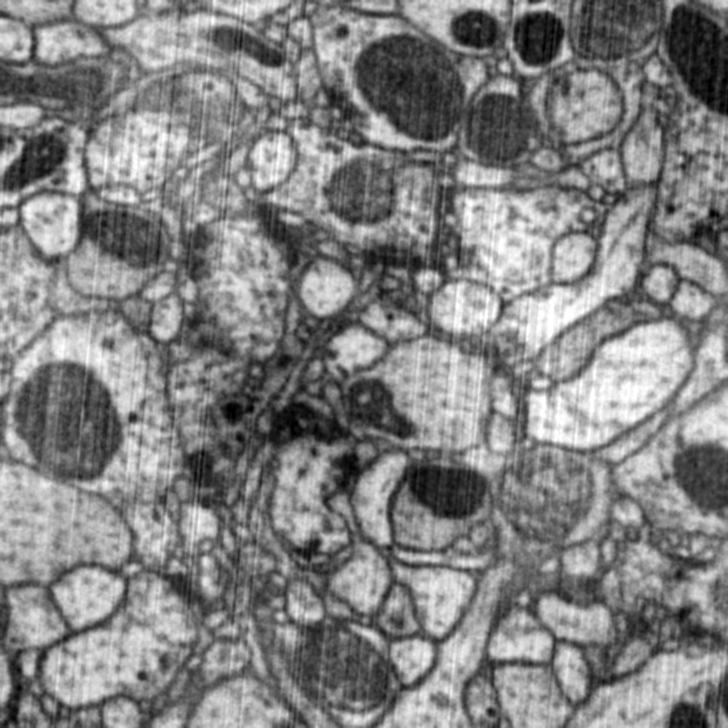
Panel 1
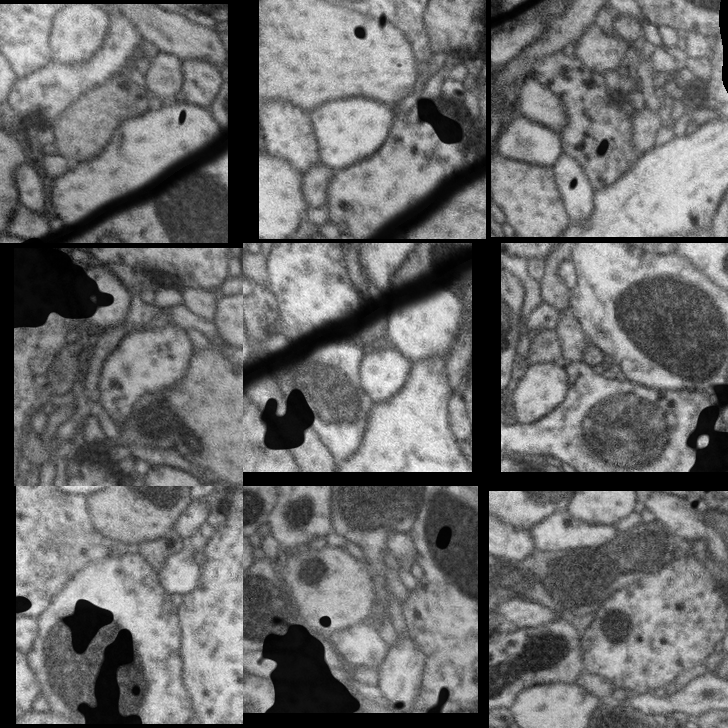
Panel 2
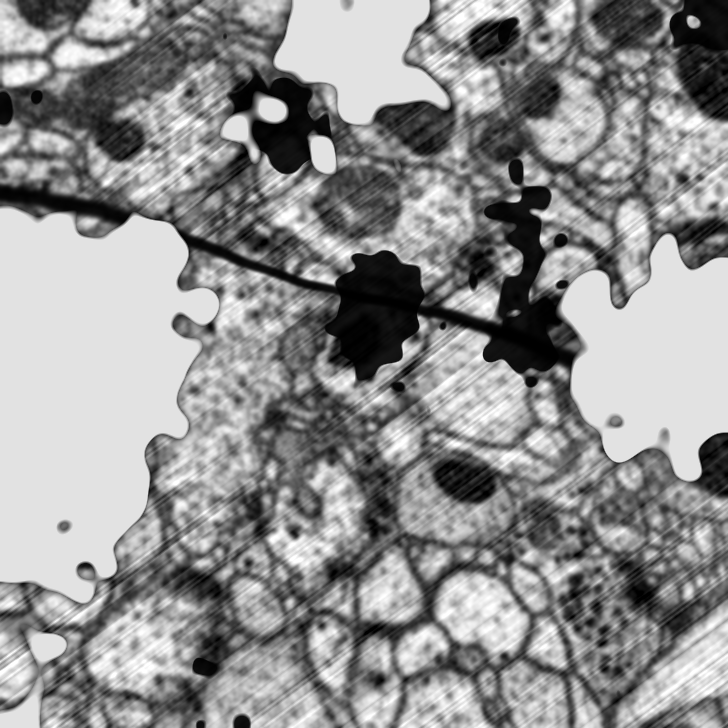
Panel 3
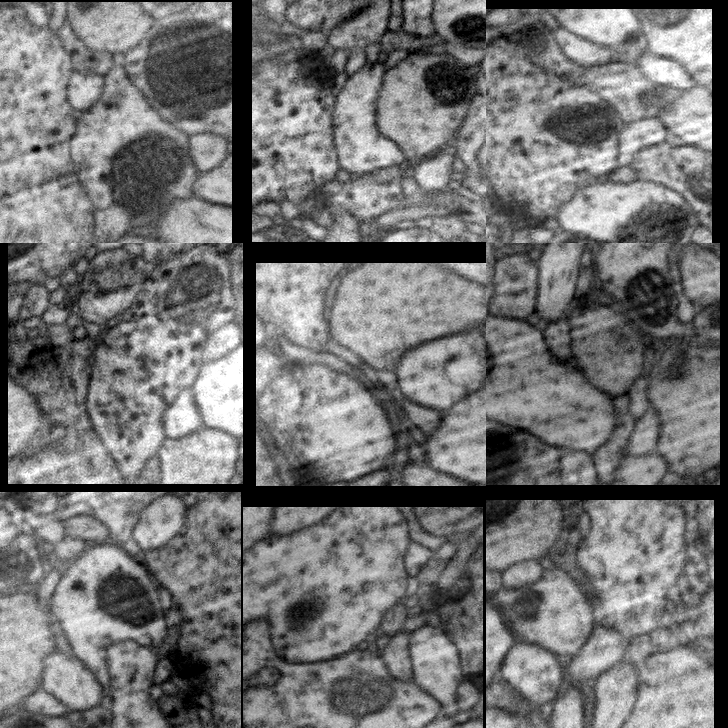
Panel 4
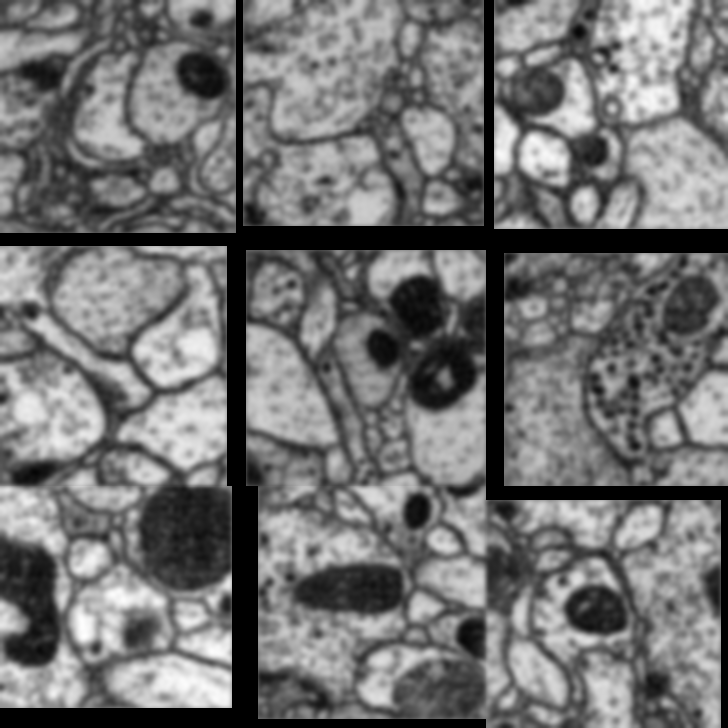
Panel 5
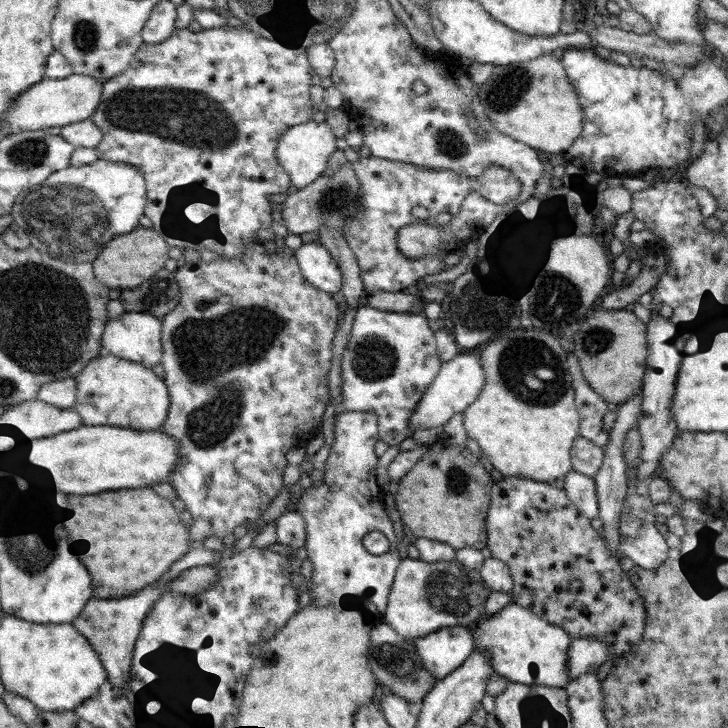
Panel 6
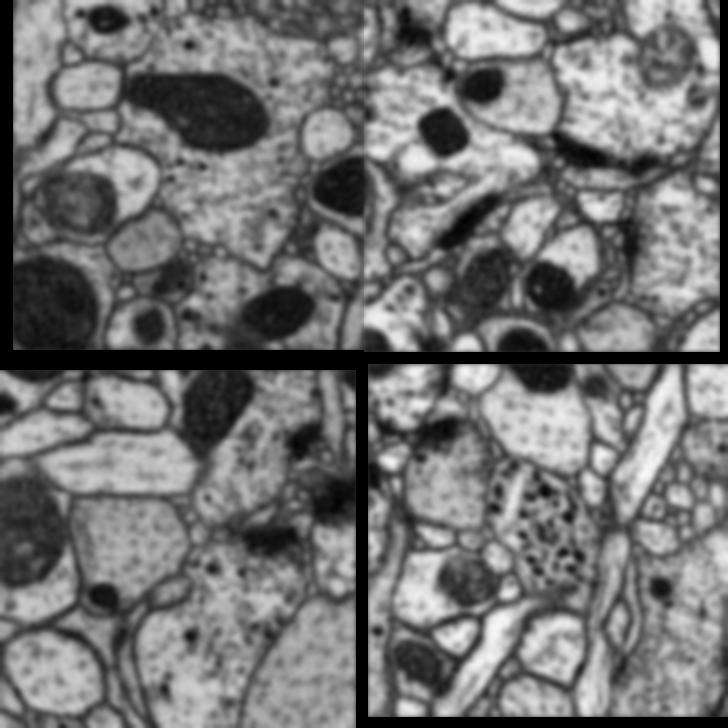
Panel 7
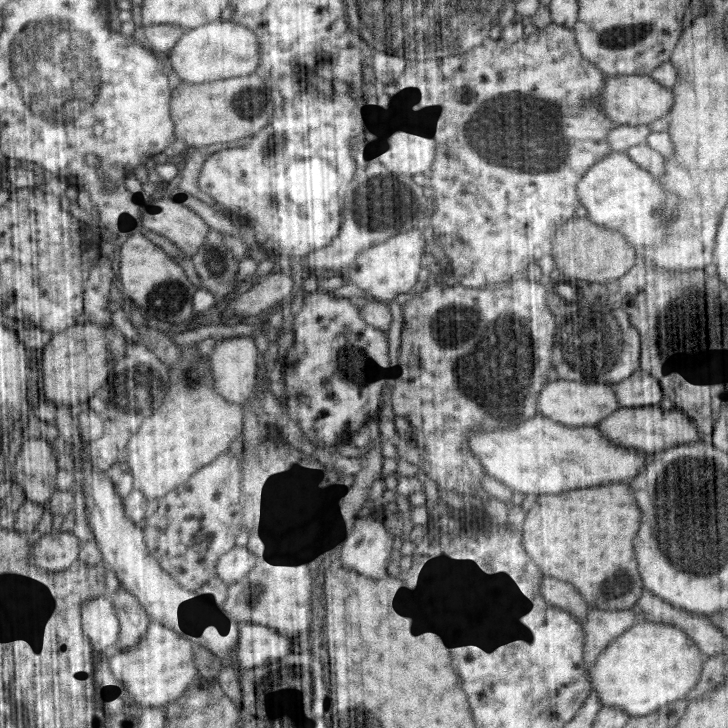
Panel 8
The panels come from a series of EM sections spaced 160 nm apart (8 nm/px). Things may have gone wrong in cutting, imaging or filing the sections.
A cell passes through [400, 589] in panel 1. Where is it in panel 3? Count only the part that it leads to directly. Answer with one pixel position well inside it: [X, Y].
[430, 560]

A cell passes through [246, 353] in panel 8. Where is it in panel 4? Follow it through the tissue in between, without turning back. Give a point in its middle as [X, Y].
[69, 681]

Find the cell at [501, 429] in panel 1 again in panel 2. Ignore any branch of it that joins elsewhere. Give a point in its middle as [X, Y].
[26, 224]

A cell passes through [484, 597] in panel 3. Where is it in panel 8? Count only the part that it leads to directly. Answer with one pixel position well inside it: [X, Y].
[156, 672]

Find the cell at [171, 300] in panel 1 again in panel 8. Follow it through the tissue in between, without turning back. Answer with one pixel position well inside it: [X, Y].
[597, 343]

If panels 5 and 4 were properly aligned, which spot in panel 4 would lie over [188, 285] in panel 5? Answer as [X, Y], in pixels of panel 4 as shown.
[461, 302]

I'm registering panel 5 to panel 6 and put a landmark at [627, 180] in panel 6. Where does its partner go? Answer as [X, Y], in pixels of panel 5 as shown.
[93, 170]

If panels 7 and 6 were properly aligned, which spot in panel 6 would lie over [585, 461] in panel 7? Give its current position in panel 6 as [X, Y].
[581, 472]

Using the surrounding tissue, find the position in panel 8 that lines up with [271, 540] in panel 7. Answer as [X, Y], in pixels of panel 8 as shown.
[447, 534]

